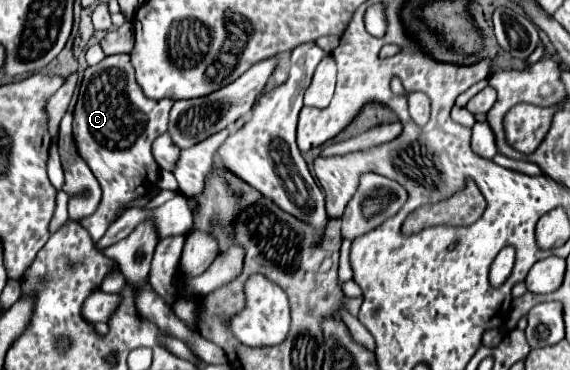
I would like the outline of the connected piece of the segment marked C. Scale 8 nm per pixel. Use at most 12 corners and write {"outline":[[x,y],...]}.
{"outline":[[127,53],[85,69],[79,155],[103,189],[93,241],[157,191],[151,145],[171,103],[143,95]]}

